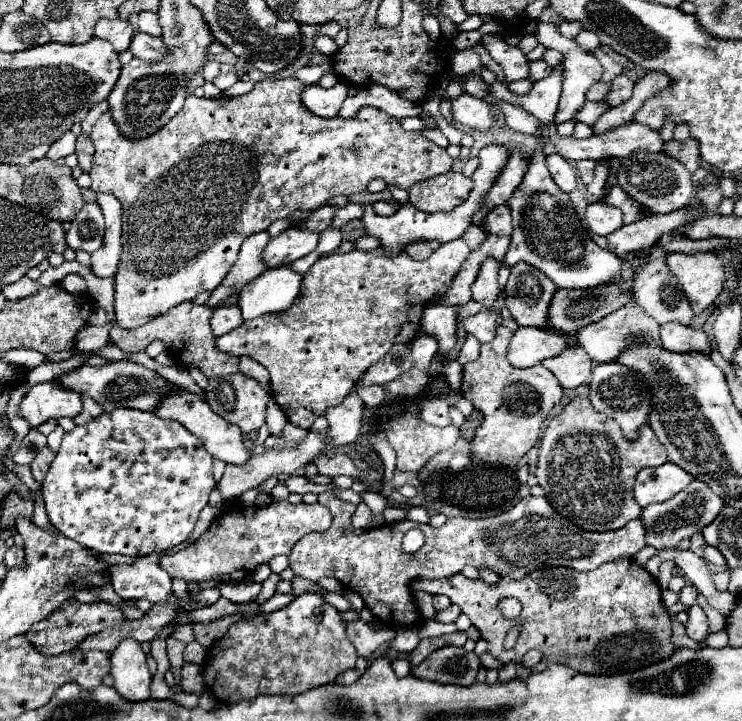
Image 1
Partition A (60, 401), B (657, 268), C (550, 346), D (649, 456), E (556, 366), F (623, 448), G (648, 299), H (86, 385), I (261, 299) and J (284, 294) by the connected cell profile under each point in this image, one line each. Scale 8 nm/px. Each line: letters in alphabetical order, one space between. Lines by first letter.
A
B G
C
D F
E
H
I J

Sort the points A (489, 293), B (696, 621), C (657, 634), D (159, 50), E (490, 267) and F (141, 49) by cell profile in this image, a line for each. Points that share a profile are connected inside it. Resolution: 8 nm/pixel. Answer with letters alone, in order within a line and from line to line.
A E
B
C
D F

